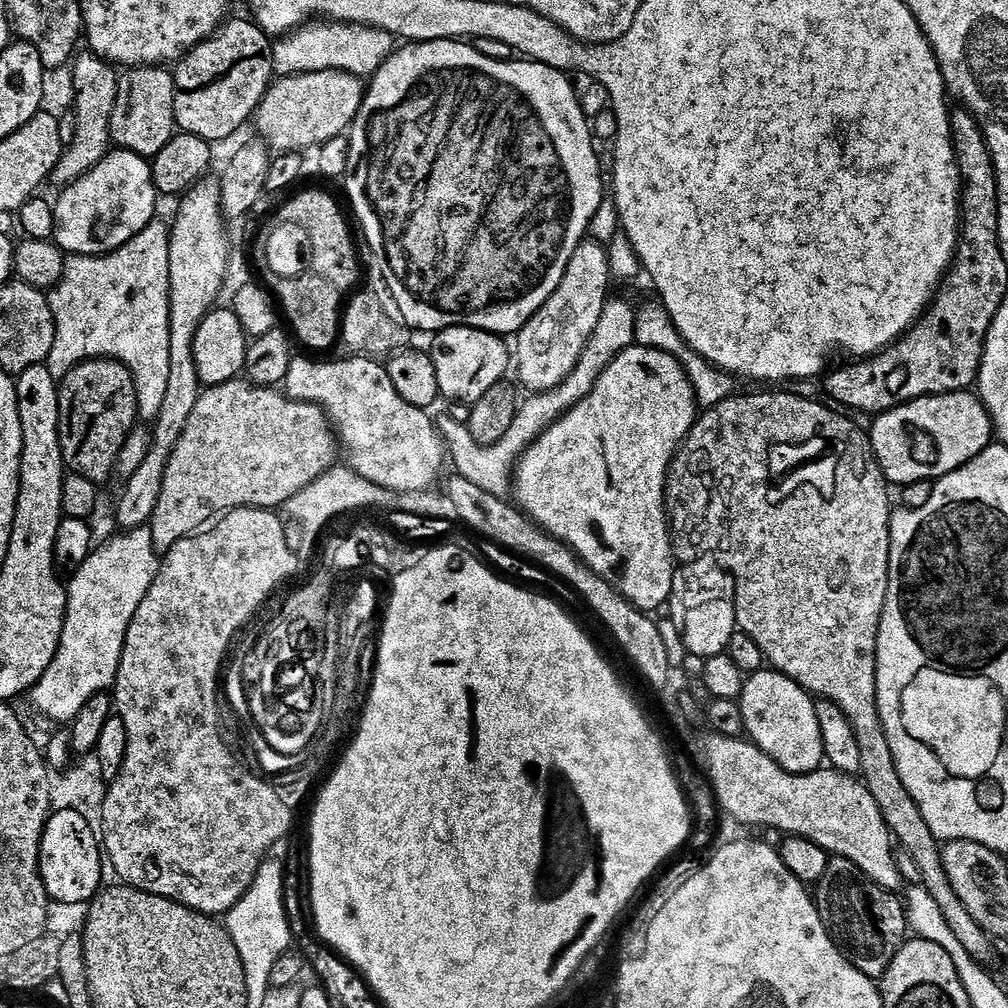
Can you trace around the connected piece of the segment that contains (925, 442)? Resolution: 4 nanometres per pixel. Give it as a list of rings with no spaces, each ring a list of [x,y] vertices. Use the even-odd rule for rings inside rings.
[[[971,391],[943,392],[940,396],[923,396],[908,404],[908,450],[936,450],[940,464],[957,464],[960,468],[989,447],[994,429],[984,405]]]

